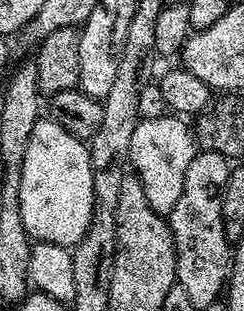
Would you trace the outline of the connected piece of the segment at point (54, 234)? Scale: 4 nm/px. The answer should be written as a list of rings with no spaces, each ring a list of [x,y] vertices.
[[[40,118],[33,126],[21,166],[19,205],[21,222],[32,241],[70,249],[79,244],[89,230],[93,218],[91,150],[56,120]]]

